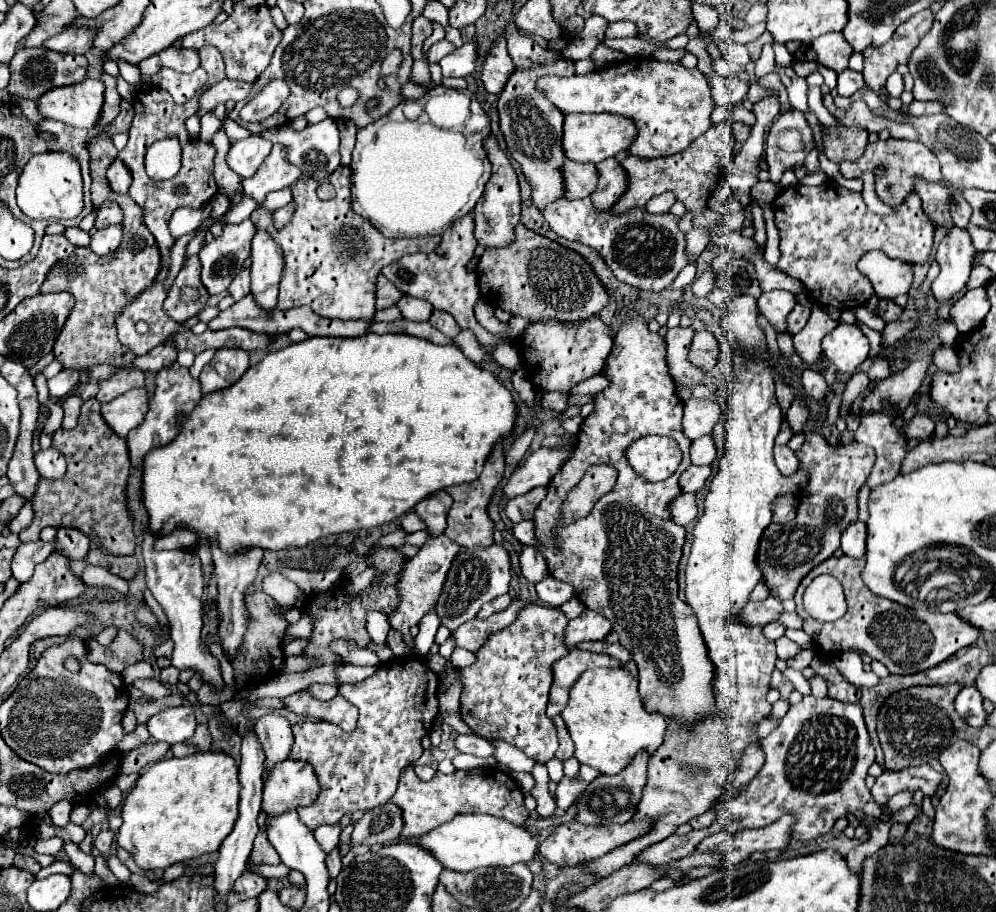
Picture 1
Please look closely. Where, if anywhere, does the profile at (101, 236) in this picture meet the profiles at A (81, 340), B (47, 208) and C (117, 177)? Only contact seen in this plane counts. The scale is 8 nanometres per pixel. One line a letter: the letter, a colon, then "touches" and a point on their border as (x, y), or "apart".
A: touches (112, 251)
B: apart
C: apart

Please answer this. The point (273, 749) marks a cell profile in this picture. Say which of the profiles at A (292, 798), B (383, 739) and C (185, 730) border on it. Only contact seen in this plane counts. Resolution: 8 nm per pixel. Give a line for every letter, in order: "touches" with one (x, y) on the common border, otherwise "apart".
A: touches (278, 763)
B: touches (293, 741)
C: apart

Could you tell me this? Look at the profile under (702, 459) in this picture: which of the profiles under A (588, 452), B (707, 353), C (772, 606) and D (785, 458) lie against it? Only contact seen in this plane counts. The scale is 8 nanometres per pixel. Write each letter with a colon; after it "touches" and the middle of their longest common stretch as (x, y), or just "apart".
A: touches (689, 453)
B: apart
C: apart
D: apart

